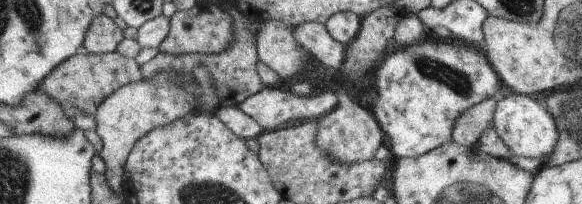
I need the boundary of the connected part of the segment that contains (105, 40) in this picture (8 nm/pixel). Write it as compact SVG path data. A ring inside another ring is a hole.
M99 16L92 22L83 50L96 54L117 52L124 39L125 33L117 27L117 23L111 17Z

